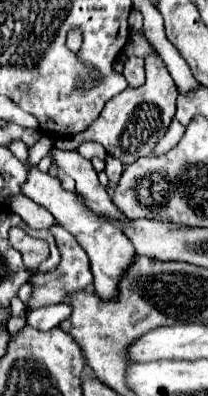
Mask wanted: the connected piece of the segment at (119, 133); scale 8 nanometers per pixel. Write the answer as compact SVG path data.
M155 54L145 58L145 72L147 82L139 88L125 88L121 94L111 98L99 118L85 130L81 136L67 136L55 140L55 148L59 150L77 150L81 142L99 142L105 146L109 154L115 154L123 164L131 164L133 160L147 156L155 144L165 136L173 116L175 116L175 102L177 102L177 86L171 74L165 68L165 62Z

